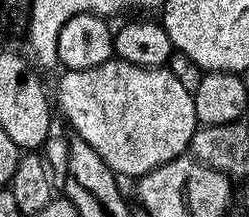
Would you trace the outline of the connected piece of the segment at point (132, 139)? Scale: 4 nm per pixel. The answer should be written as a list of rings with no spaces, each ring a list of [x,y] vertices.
[[[114,58],[112,61],[92,67],[91,69],[79,69],[78,71],[65,71],[62,79],[57,83],[57,99],[55,95],[55,103],[61,106],[61,111],[65,114],[67,122],[73,126],[72,134],[76,138],[87,141],[87,145],[91,145],[91,149],[95,149],[95,153],[99,153],[99,157],[103,157],[106,165],[114,171],[118,176],[133,175],[132,177],[140,177],[146,175],[149,171],[154,171],[157,167],[162,167],[165,163],[169,163],[172,159],[180,159],[190,150],[193,142],[193,135],[199,129],[197,122],[197,114],[195,113],[195,101],[193,100],[192,91],[183,89],[183,85],[173,74],[165,67],[140,67],[139,65],[131,65],[124,63],[123,60]]]

